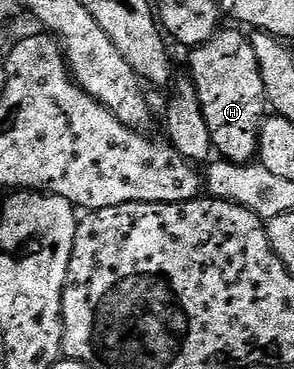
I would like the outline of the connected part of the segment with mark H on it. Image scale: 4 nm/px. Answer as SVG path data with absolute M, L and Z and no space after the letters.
M240 29L223 30L214 33L213 38L201 46L192 47L187 74L197 90L214 151L226 162L249 164L258 157L257 137L267 114L263 76L259 76L252 41L244 38Z

